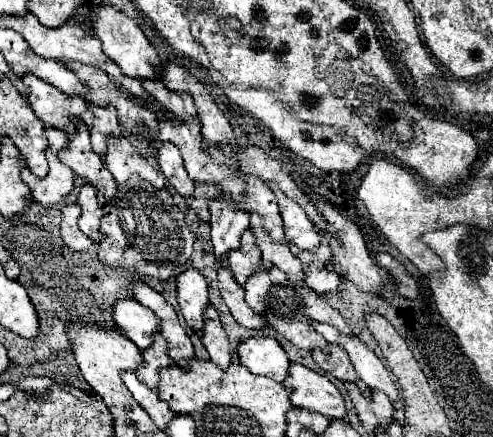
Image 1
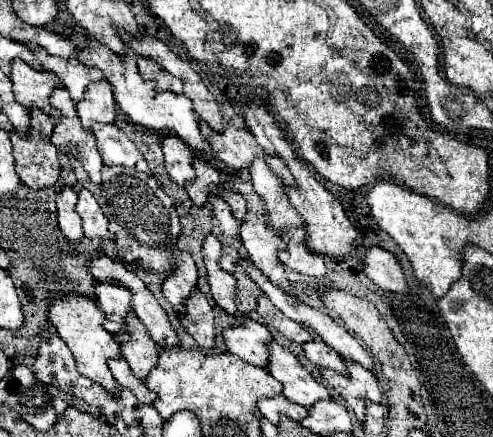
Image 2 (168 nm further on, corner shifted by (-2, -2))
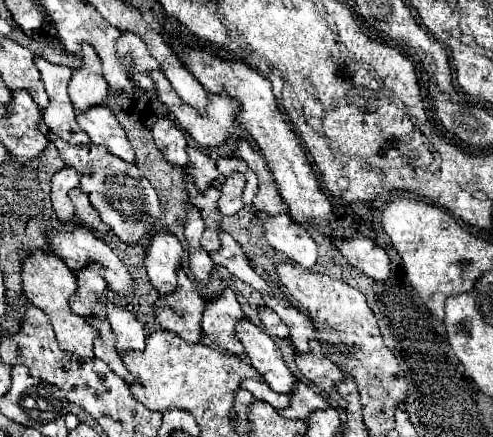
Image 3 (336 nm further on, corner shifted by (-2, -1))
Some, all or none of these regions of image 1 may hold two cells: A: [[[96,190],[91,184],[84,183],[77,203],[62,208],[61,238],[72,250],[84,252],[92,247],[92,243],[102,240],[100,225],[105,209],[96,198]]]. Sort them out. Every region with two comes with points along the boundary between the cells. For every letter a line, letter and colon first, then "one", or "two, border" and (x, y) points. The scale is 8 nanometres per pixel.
A: two, border (77, 202), (80, 207), (77, 226), (93, 242)

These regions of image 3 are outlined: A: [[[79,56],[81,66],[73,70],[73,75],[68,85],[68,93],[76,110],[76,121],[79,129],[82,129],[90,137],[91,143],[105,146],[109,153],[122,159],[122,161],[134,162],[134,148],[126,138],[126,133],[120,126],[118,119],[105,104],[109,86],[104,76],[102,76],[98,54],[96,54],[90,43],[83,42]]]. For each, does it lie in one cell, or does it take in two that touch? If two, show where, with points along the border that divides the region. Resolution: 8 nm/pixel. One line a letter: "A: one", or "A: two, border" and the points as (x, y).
A: two, border (104, 104), (93, 104), (83, 111), (76, 111)

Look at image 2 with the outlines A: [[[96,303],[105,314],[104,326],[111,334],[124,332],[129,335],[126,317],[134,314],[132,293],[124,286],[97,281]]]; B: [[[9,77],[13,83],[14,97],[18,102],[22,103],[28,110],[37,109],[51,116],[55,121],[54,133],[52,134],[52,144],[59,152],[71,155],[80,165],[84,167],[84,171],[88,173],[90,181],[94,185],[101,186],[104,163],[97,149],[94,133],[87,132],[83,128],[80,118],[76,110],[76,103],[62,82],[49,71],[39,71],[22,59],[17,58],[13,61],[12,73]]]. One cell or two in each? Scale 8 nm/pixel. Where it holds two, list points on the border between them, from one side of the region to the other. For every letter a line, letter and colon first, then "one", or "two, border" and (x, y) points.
A: one
B: two, border (64, 89), (58, 87), (49, 95), (49, 102), (60, 114), (59, 118), (55, 121)

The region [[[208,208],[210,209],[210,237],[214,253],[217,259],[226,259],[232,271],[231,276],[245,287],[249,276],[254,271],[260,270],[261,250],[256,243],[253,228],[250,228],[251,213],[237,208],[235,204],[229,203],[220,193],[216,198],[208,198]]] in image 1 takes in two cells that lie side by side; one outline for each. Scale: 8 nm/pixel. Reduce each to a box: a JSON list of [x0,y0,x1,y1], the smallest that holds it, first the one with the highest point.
[[208,193,251,259],[225,228,261,287]]

